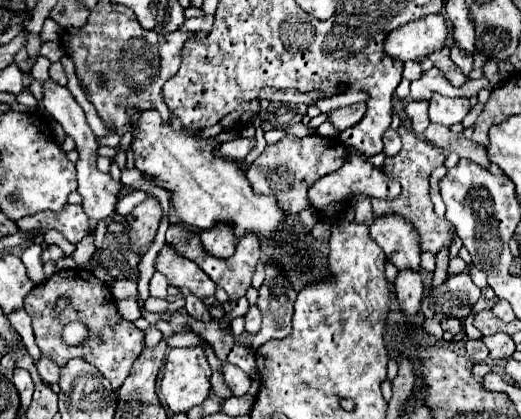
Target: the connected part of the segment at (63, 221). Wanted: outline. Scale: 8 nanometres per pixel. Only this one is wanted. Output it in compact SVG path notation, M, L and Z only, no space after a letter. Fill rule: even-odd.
M64 206L60 214L52 214L52 210L42 210L40 214L22 218L16 222L20 230L36 230L36 228L54 228L66 236L68 242L78 244L88 232L88 216L82 206Z

